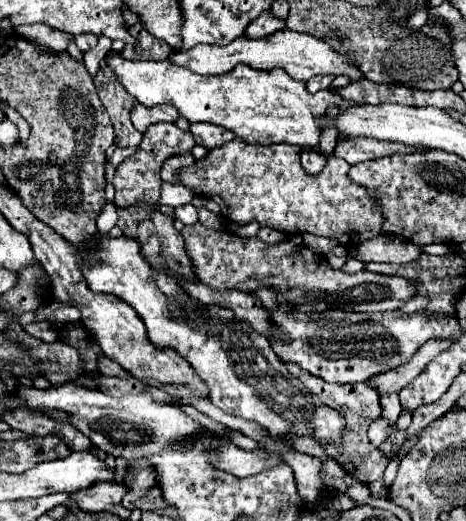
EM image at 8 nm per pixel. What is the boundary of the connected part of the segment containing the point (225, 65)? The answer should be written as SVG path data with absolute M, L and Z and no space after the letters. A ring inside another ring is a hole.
M280 29L268 37L262 39L250 39L250 37L240 37L236 41L232 41L226 47L220 45L200 45L200 47L192 47L192 51L176 51L170 53L168 57L172 63L182 65L198 75L224 75L228 71L232 71L236 65L244 63L248 67L254 69L284 69L292 79L298 81L308 81L314 75L348 75L350 79L362 79L362 73L358 67L354 67L352 63L348 63L340 53L332 51L324 41L306 35L306 33L296 33L290 29Z

